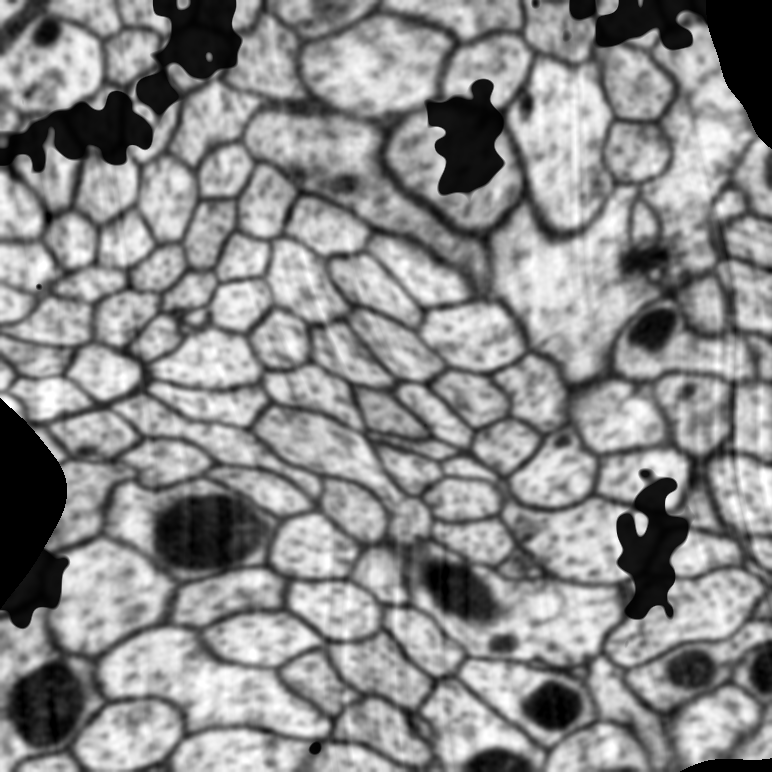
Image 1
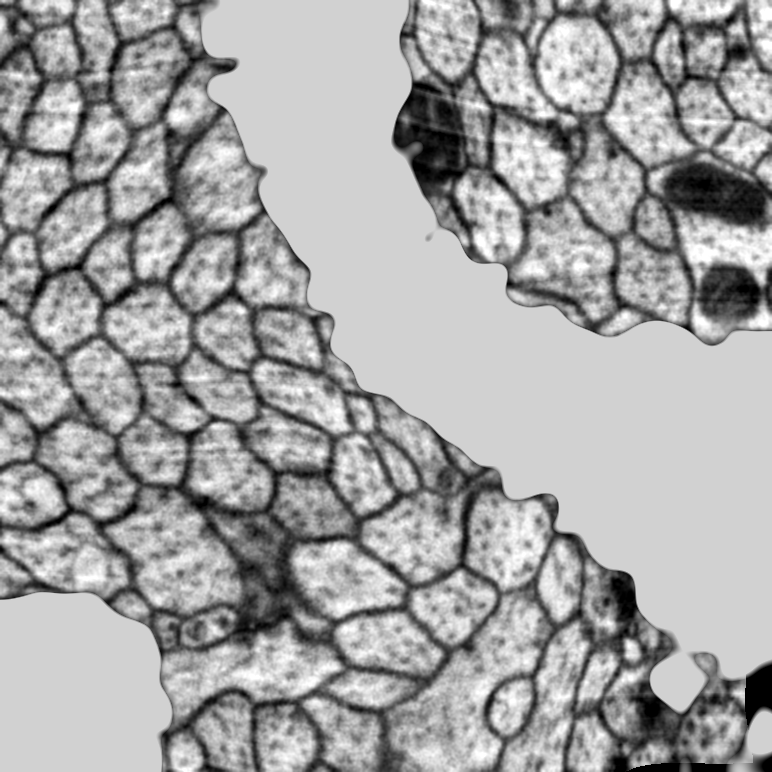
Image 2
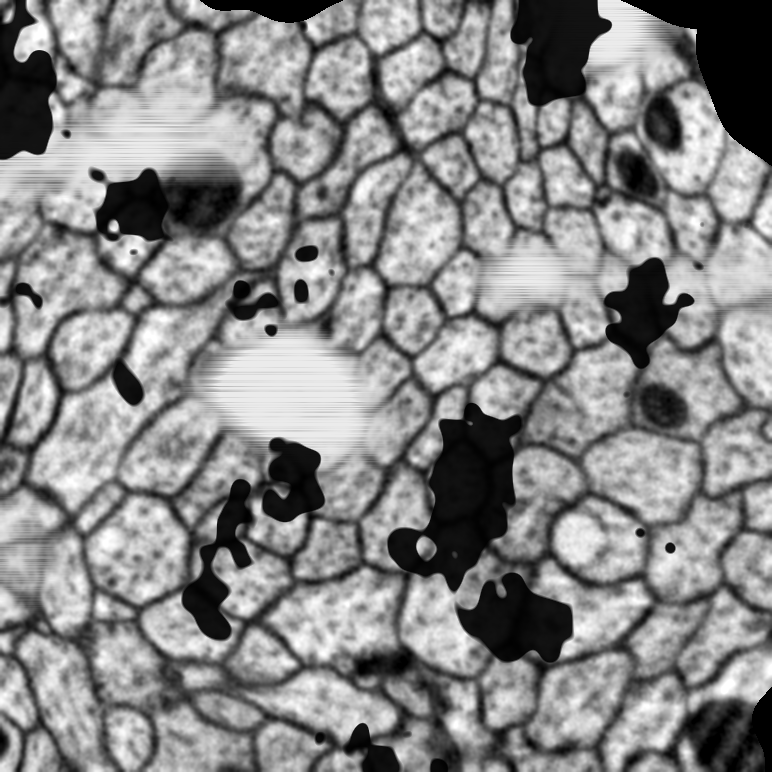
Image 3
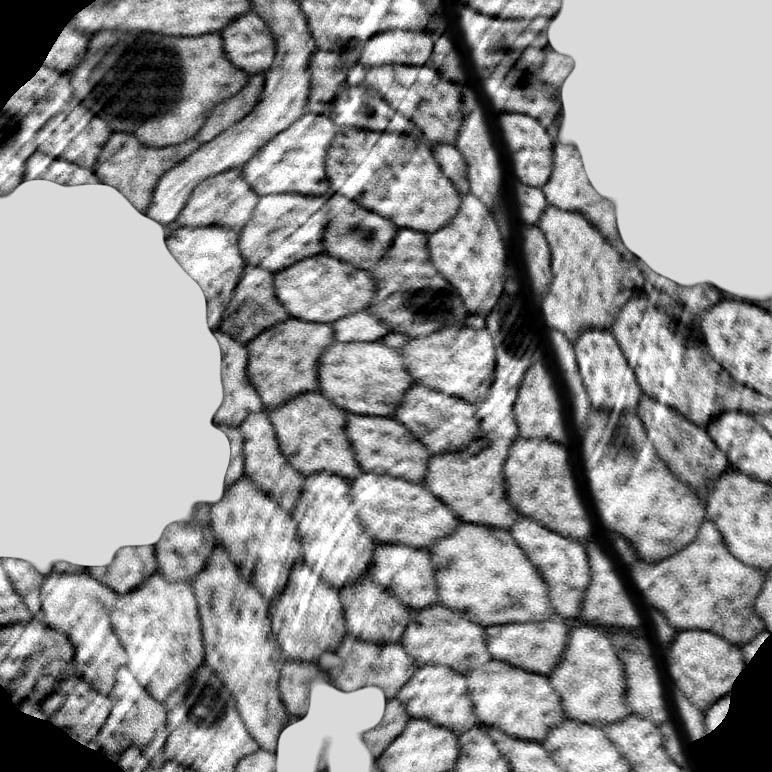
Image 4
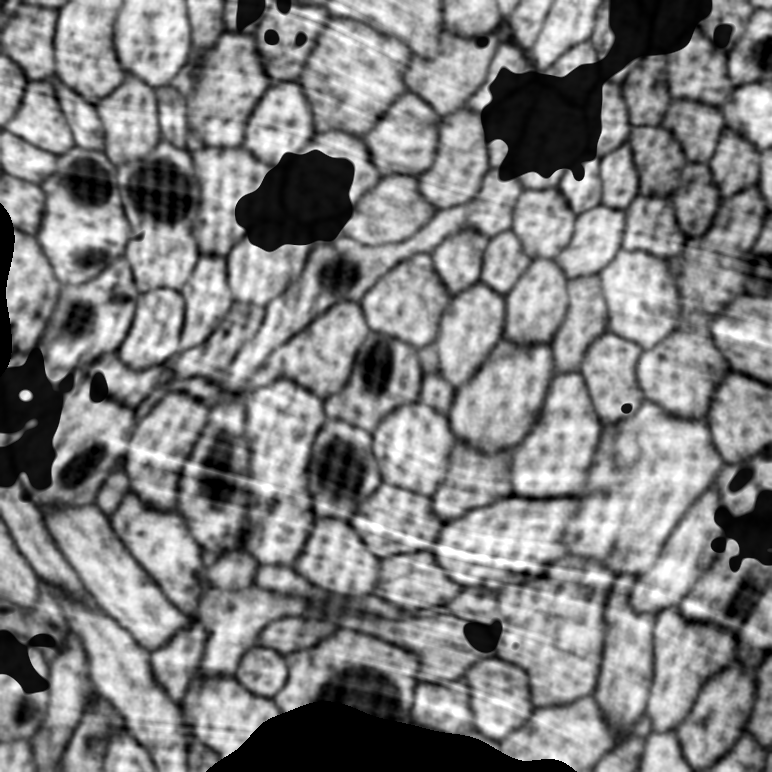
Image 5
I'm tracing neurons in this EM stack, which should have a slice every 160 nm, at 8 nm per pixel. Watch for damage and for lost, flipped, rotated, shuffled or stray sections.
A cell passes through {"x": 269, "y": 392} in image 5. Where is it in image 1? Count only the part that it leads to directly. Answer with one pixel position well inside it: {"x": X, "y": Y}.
{"x": 589, "y": 540}

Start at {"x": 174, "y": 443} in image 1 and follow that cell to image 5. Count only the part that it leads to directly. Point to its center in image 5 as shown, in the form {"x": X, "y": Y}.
{"x": 445, "y": 85}

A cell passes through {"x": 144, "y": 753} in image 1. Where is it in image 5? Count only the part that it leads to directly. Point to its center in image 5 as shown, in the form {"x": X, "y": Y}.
{"x": 152, "y": 37}

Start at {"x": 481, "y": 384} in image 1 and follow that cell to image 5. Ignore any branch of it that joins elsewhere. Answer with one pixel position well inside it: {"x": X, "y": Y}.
{"x": 504, "y": 402}

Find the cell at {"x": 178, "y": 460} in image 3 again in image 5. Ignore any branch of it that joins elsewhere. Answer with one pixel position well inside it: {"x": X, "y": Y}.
{"x": 324, "y": 358}

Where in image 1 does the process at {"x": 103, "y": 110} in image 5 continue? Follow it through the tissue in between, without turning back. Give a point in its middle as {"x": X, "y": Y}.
{"x": 311, "y": 673}

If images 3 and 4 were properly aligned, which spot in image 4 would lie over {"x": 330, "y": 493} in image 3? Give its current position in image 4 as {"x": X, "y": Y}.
{"x": 295, "y": 336}

